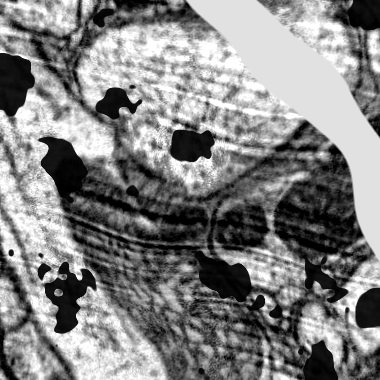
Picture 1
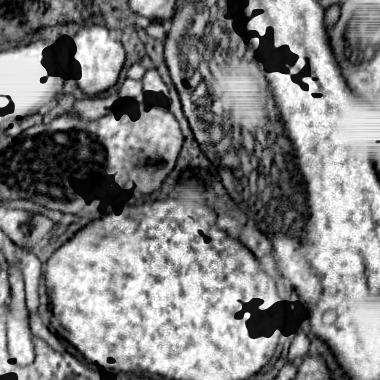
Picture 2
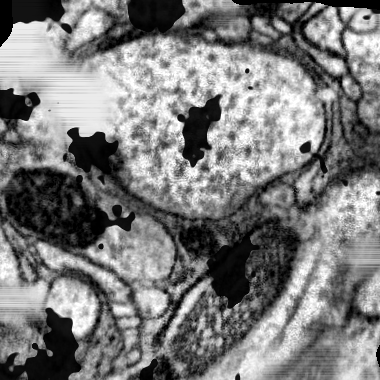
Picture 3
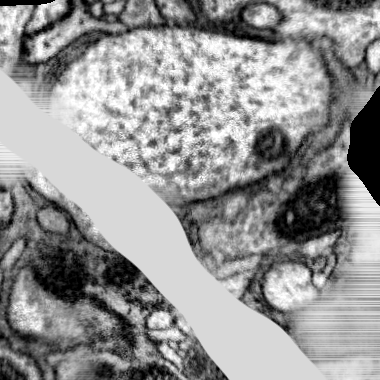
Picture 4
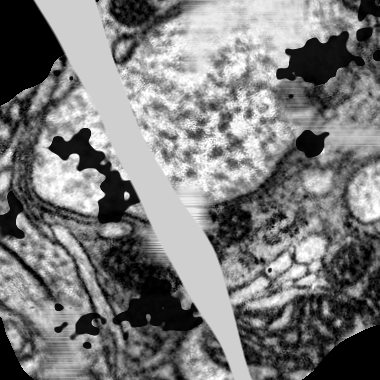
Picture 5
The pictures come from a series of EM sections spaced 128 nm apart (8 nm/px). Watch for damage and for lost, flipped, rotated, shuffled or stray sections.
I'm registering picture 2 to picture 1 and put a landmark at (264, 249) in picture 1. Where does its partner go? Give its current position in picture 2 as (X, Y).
(129, 140)

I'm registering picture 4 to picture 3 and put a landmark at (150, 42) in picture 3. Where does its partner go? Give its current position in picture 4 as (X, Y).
(220, 39)

